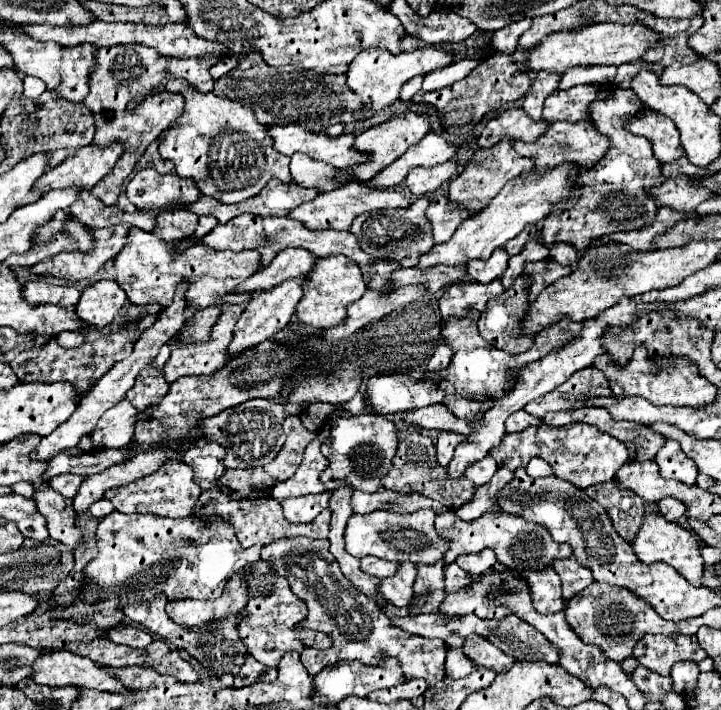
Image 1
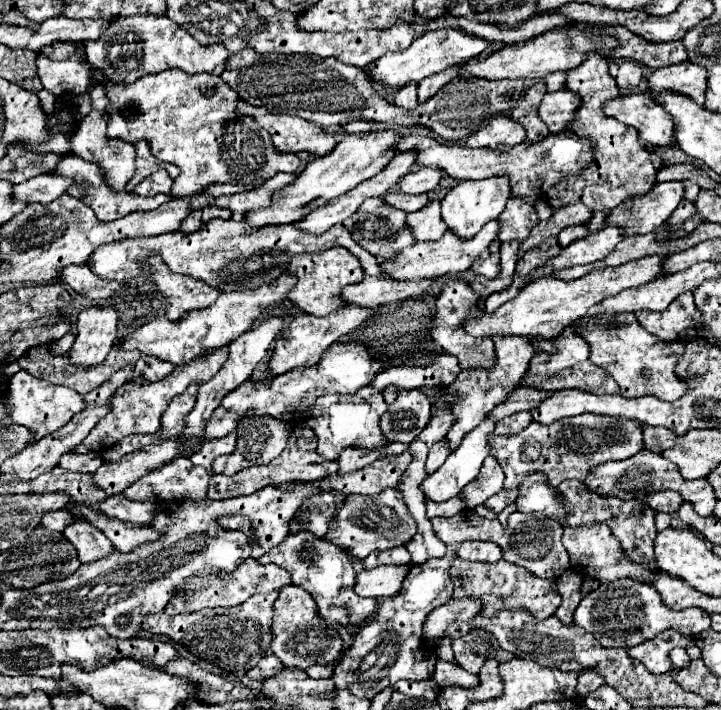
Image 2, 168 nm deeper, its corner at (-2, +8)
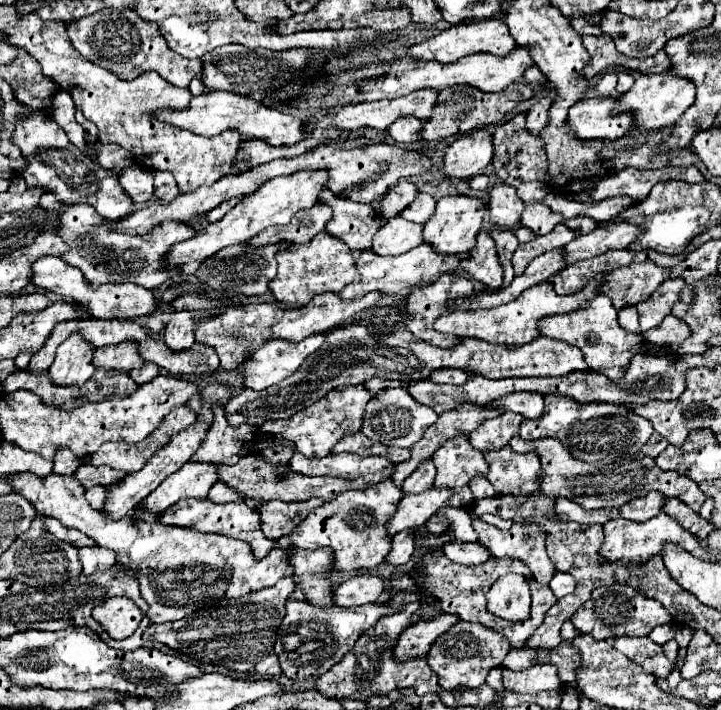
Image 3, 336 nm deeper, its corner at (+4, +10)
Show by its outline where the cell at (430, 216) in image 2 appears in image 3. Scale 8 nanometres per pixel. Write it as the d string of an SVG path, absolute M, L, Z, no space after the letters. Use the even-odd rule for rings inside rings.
M396 216L374 234L372 252L380 256L398 256L418 244L422 244L422 226Z

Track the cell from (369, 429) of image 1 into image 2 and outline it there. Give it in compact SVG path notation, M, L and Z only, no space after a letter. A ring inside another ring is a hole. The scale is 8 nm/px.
M360 388L356 394L340 396L340 394L326 394L320 396L302 418L304 426L310 426L316 432L318 438L318 454L326 460L338 460L340 452L348 446L352 448L364 448L368 452L382 450L388 446L388 440L384 440L384 432L380 432L380 416L388 410L382 392L374 388Z

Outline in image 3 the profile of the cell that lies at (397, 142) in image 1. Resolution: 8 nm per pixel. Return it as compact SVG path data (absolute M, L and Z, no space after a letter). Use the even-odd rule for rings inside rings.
M300 170L296 174L280 176L280 178L266 182L252 196L244 198L238 206L234 206L220 222L208 224L206 228L198 230L196 238L188 238L184 242L174 244L170 254L166 256L166 266L176 266L182 274L194 274L200 268L202 260L214 256L218 250L246 242L248 238L266 230L268 226L288 224L298 210L314 206L318 202L318 194L320 194L320 190L324 190L326 182L328 182L326 170Z

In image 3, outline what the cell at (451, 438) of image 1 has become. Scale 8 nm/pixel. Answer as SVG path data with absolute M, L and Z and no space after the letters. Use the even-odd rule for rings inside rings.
M426 460L422 462L402 484L402 492L406 494L420 494L422 490L428 490L434 482L434 476L436 476L436 468L434 468L434 462L432 460Z

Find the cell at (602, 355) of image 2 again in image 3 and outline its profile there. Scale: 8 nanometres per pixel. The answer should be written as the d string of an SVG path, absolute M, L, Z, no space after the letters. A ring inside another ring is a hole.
M604 294L596 296L596 304L588 304L586 308L580 308L576 312L542 318L542 322L538 322L538 330L542 336L564 340L564 342L580 348L588 366L594 372L602 372L604 376L610 376L610 378L614 374L618 374L620 370L624 376L630 358L634 354L638 354L636 350L640 350L640 346L642 346L640 334L632 334L628 330L622 330L622 326L616 320L616 310L614 310L610 298Z

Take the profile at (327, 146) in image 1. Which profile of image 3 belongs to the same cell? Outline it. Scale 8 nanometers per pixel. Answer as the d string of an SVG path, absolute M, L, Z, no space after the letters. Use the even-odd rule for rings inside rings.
M204 92L190 100L188 108L184 110L154 110L152 116L156 116L160 122L172 124L176 128L202 134L202 136L216 136L222 130L238 130L242 136L256 136L272 146L290 146L304 138L302 120L282 114L276 108L268 108L262 102L256 102L252 98L240 96L240 94L226 94L226 92Z

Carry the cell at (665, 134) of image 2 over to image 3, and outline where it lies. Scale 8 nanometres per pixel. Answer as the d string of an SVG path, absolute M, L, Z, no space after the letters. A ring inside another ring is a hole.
M584 98L568 110L568 128L578 140L616 140L630 132L632 114L612 116L616 100L612 98Z

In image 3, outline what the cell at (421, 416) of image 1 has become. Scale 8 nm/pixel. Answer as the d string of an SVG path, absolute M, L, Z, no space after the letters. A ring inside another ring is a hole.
M388 388L388 390L374 394L370 398L370 402L366 404L366 414L362 420L362 432L374 442L380 442L386 446L410 448L412 444L416 444L422 438L424 430L428 430L436 420L438 420L438 414L434 414L434 410L430 410L428 406L418 404L406 392L406 388Z

